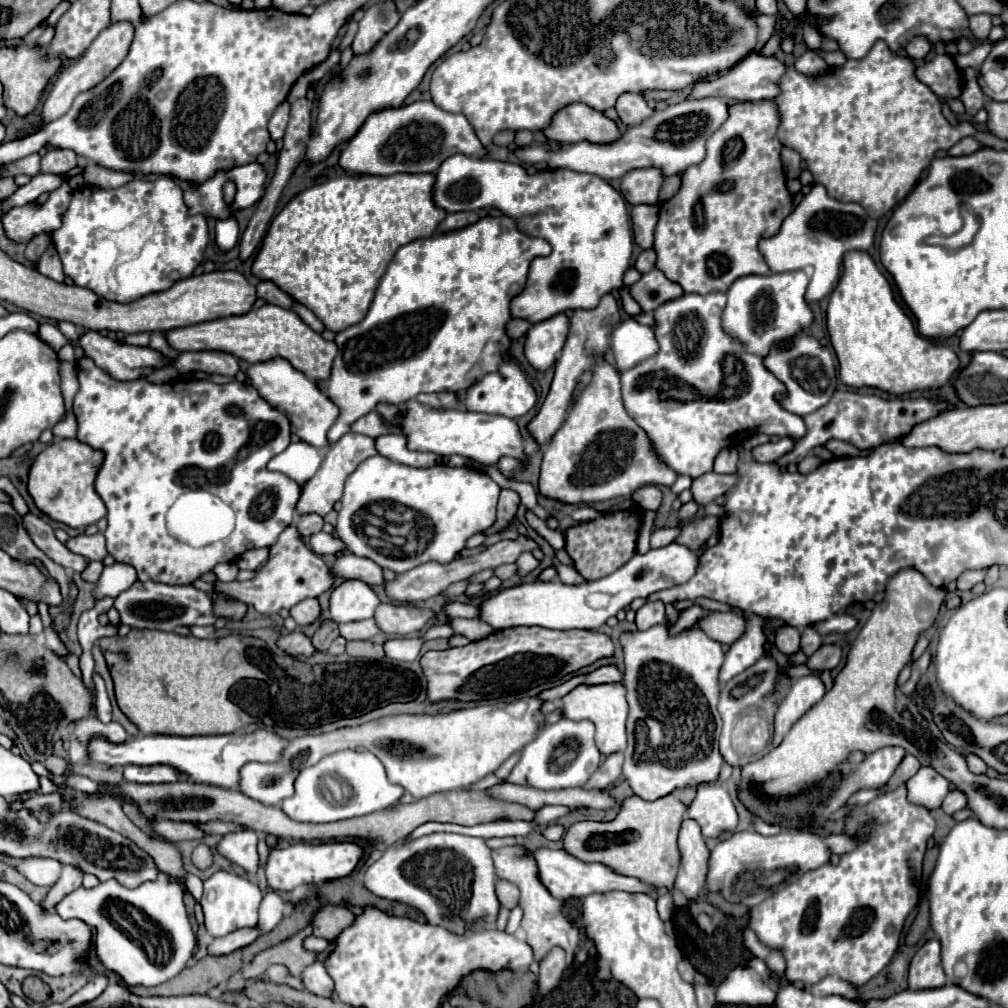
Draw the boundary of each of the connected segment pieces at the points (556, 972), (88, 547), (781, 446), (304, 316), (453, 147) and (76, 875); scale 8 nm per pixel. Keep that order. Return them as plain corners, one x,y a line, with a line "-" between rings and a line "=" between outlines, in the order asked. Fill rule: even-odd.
560,947
553,948
539,963
539,998
544,998
558,987
567,968
564,950
=
96,533
96,535
78,535
78,537
72,537
66,547
72,551
72,553
78,553
78,555
84,555
88,559
104,559
108,555
108,549
106,549
106,539
102,533
=
782,437
782,439
778,439
778,441
768,441
768,443
760,445
760,447
756,447
752,455
754,455
756,461
768,463
768,461
776,461
776,459
780,459
782,455
790,453
790,451
794,449
794,445
796,445
796,439
792,439
792,437
=
293,301
292,309
307,325
310,325
310,327
312,327
316,333
322,333
322,331
324,331
324,325
322,325
322,323
316,319
314,313
312,313
312,311
310,311
307,307
=
416,101
370,115
360,131
344,145
340,165
356,175
394,175
400,171
434,173
456,153
482,159
488,155
488,149
480,143
464,115
446,113
432,101
=
63,865
60,879
56,881
56,885
48,891
48,895
44,899
44,909
52,909
54,911
56,901
60,901
60,897
68,895
70,891
74,891
74,889
78,889
82,885
82,877
84,877
84,871
80,867

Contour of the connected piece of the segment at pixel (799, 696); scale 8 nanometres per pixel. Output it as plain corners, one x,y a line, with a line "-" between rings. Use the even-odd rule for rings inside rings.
808,675
808,677
800,677
792,683
792,687
788,689
788,693
784,695
784,699
778,705
776,711
776,719
774,719
774,739
772,745
778,747
786,735
786,731
790,731
790,727
810,709
814,707
822,697
824,697
826,689
824,683
820,681
820,677
816,675

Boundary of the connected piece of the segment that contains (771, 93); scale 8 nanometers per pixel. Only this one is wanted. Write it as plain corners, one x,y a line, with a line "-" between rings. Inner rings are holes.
748,55
744,61
740,61
736,67
732,67
728,73
716,77
716,79
706,79
698,81
692,87
692,93
688,99
702,99
702,97
726,97
732,101
764,101
772,99
780,93
778,89
778,79
784,75
786,65
780,63
776,57
762,57
762,55

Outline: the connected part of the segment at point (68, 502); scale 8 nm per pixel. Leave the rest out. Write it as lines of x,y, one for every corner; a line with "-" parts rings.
56,439
54,443
50,443
32,463
30,467
30,479
28,479
28,493
32,495
32,499
36,501
36,507
46,513
48,517
52,517
54,521
60,521
68,527
88,527
98,523
102,517
106,517
106,505
100,499
100,495
94,489
94,479
98,469
102,467
104,461
104,453
98,449
88,447
86,443
80,443
78,439

